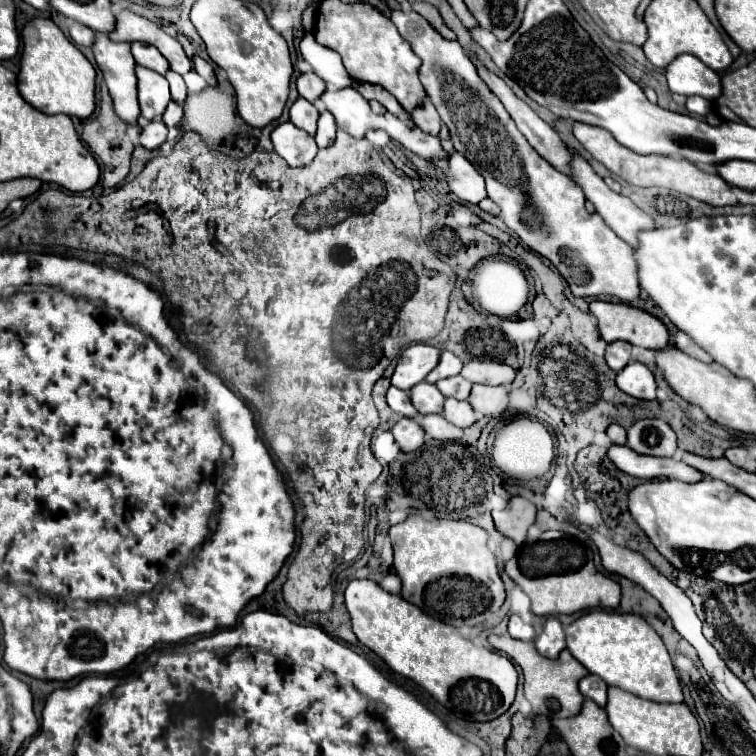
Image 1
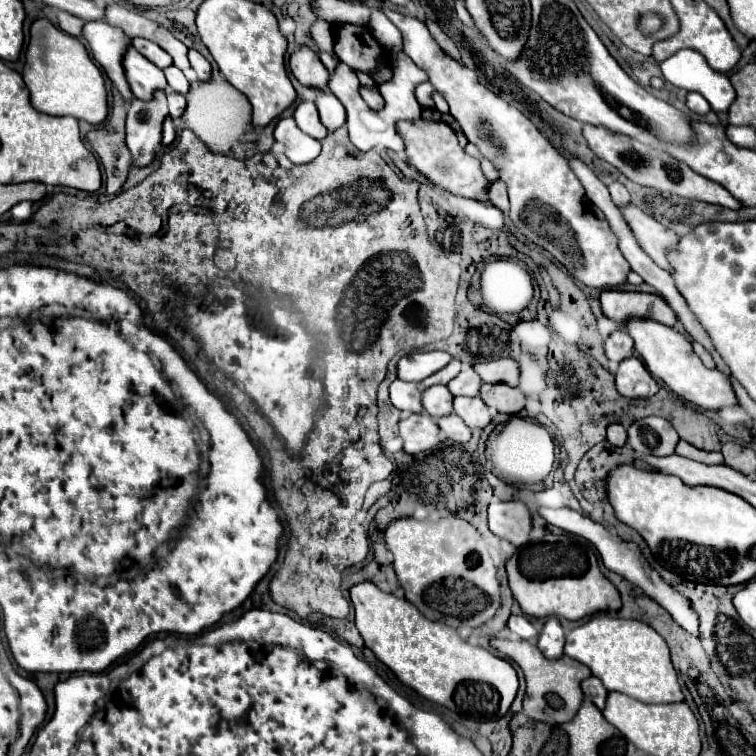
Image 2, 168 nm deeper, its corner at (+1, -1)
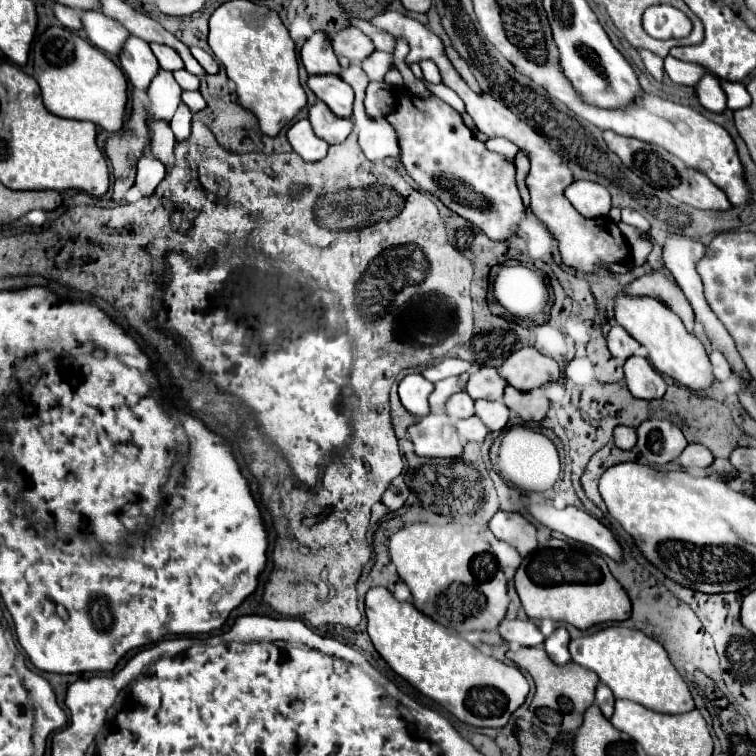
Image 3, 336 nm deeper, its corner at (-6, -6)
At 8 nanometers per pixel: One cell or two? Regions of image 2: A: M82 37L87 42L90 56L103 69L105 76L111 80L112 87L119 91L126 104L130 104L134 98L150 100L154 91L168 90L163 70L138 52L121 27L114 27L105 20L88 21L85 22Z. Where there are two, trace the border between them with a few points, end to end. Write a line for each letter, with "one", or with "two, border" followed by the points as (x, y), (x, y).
A: two, border (131, 41), (122, 55), (121, 66), (127, 85), (135, 97)

